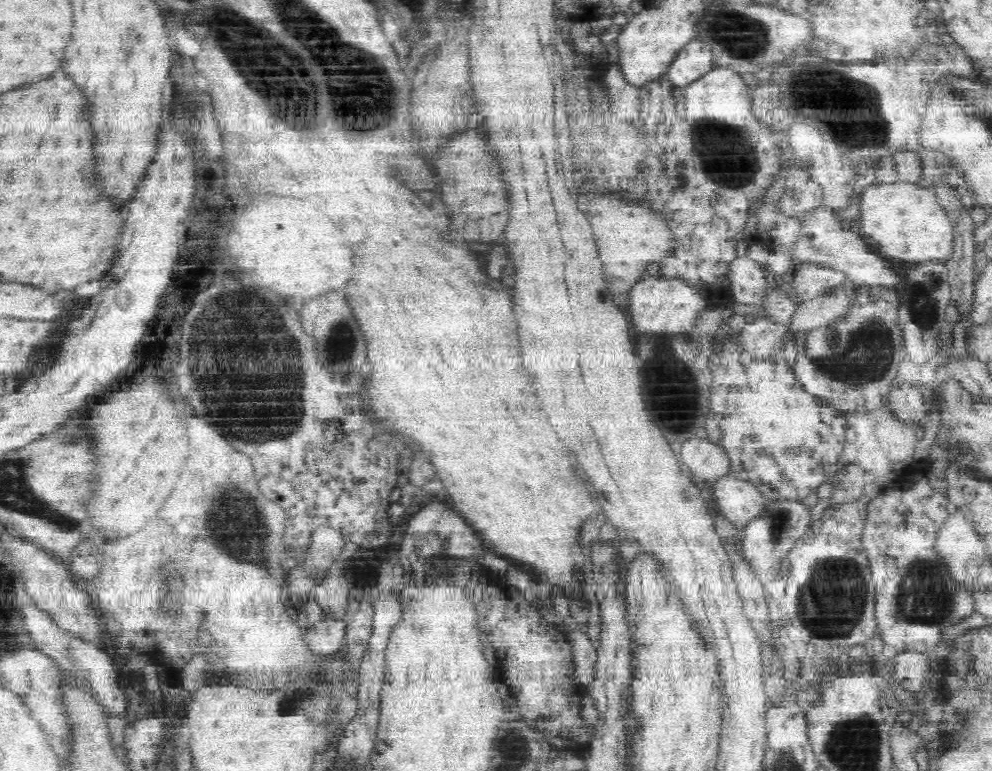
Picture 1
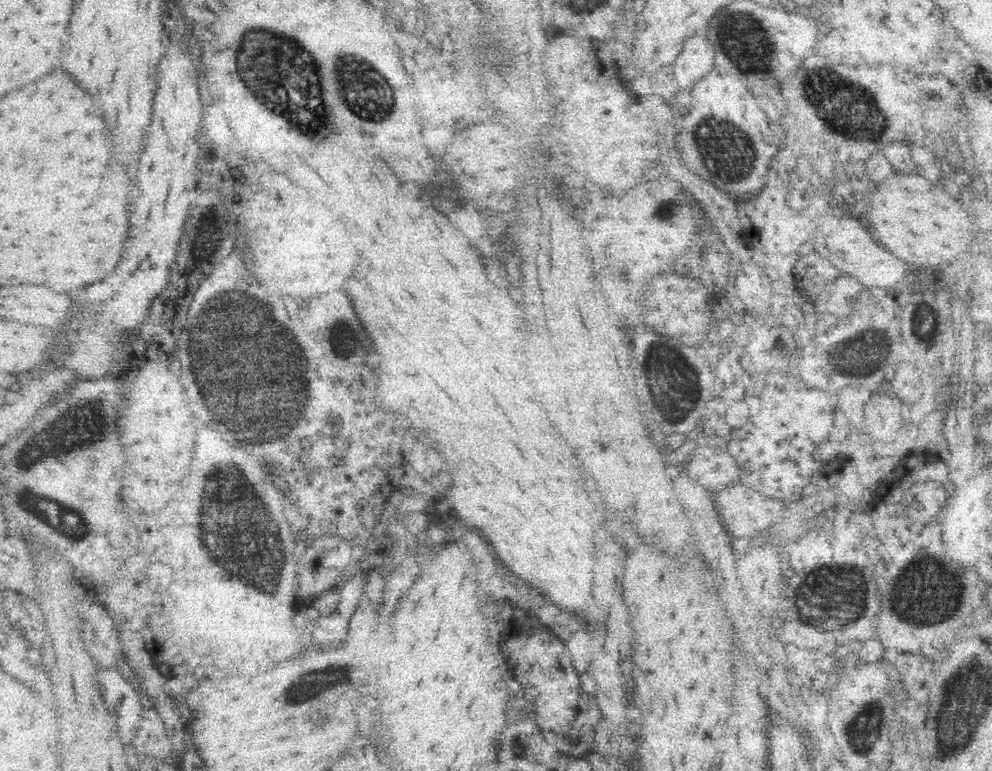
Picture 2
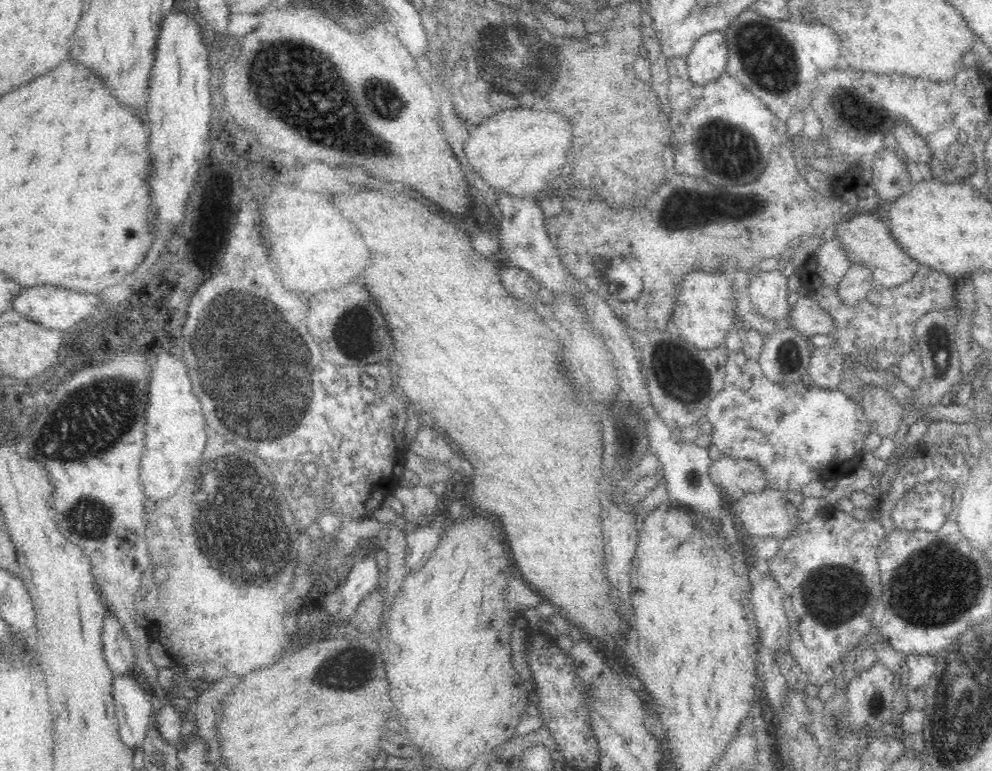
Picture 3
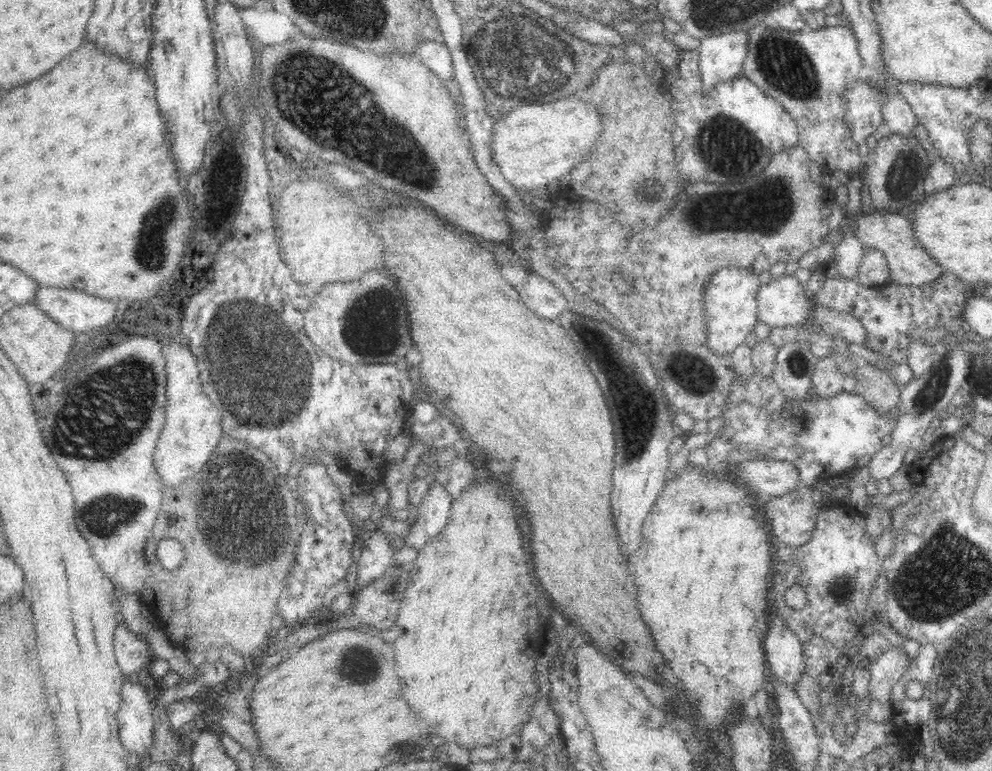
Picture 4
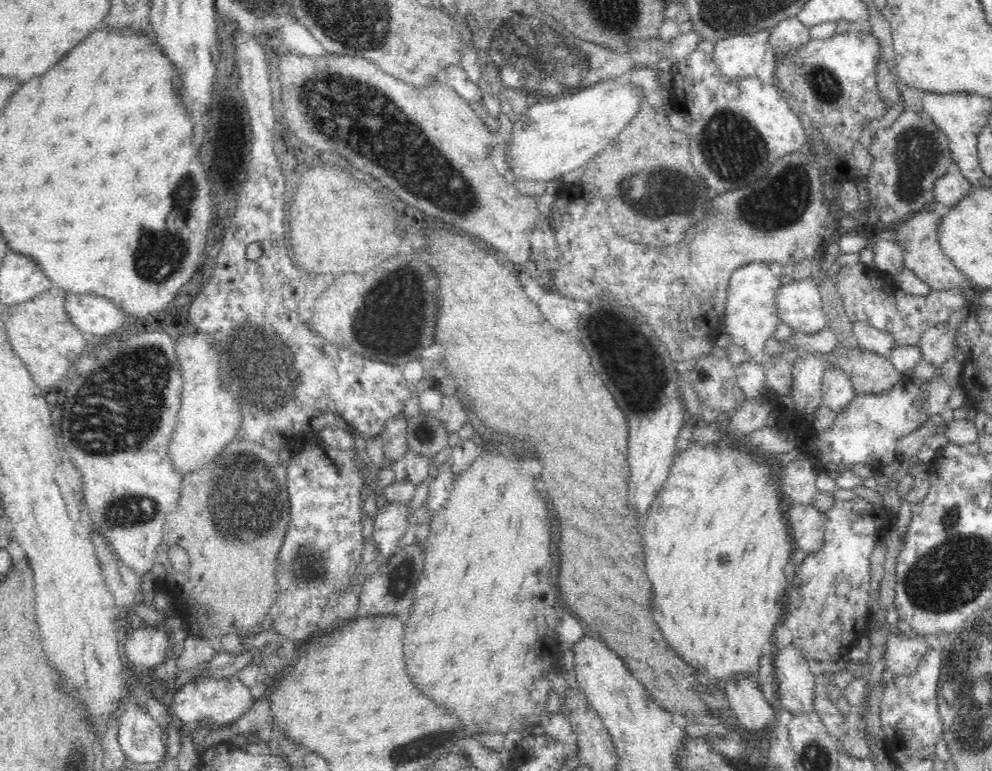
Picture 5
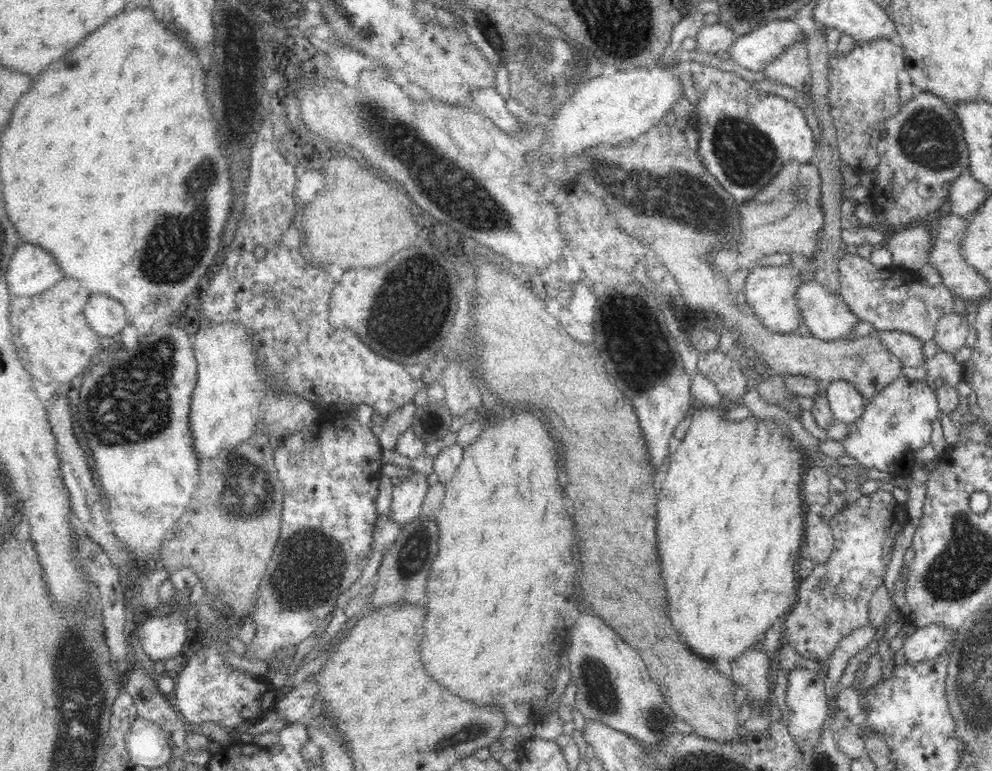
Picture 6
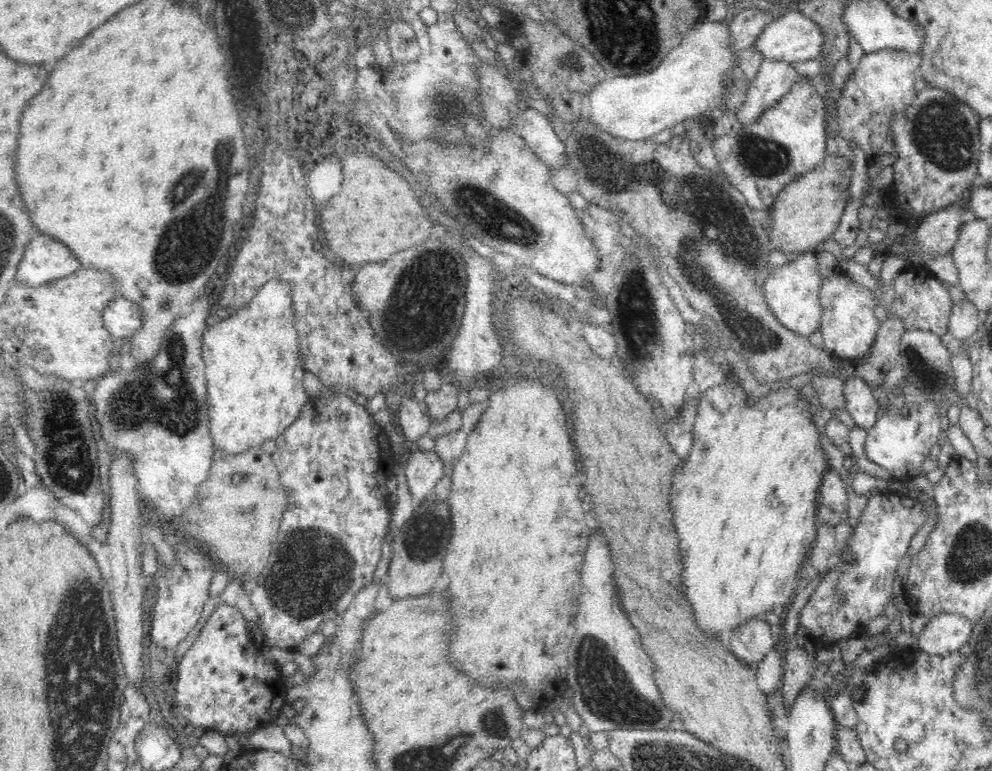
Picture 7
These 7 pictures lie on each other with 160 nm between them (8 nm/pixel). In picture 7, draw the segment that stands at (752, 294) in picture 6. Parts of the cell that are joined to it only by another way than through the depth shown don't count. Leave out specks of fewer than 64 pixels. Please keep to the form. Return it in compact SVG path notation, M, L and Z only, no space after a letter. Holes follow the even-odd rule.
M814 251L798 253L796 260L788 261L781 267L770 269L760 281L766 304L774 316L792 332L810 336L819 330L822 307L819 297L823 279L816 271L817 254Z

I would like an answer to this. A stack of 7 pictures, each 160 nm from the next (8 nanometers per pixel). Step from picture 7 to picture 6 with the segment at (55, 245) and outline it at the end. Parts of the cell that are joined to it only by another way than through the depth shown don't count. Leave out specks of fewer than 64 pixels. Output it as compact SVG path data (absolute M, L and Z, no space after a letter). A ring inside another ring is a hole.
M20 244L9 264L5 281L11 296L42 294L65 277L54 256L32 244Z

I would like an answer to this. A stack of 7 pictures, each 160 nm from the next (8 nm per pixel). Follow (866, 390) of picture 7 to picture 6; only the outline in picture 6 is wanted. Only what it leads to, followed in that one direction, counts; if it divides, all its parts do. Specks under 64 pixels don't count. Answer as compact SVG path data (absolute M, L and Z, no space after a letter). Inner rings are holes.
M831 380L826 384L825 396L835 420L849 425L863 413L866 400L851 382Z

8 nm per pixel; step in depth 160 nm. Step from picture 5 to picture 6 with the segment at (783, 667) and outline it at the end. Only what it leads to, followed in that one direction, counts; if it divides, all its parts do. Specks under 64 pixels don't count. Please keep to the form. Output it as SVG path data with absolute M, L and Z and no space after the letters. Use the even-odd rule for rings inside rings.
M794 667L784 680L788 687L785 697L788 709L788 723L786 725L794 739L794 743L798 745L799 754L802 755L804 751L811 753L811 748L819 743L823 722L828 716L824 680L814 671L804 667Z

